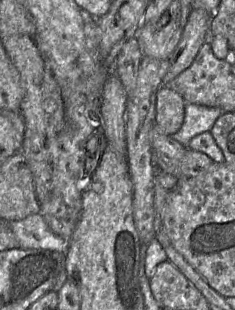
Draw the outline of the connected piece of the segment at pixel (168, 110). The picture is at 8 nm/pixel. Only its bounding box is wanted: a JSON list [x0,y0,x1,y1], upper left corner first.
[155,85,186,135]

